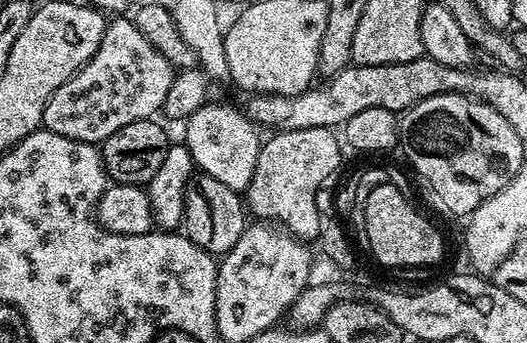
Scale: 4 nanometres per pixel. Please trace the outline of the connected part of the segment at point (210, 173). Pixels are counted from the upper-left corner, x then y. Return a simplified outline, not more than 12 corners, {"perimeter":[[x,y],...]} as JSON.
{"perimeter":[[210,103],[185,118],[204,176],[248,189],[263,144],[244,112]]}

